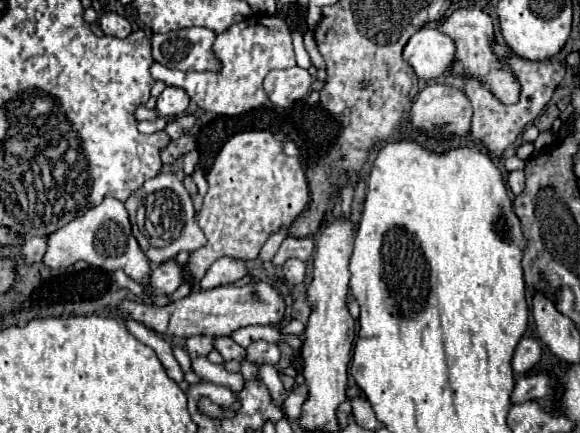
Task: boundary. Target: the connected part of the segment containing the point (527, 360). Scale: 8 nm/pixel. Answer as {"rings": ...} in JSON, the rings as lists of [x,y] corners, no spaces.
{"rings":[[[520,339],[520,343],[516,345],[514,357],[512,357],[512,371],[514,373],[526,373],[534,367],[534,363],[538,363],[540,359],[540,345],[534,339]]]}

